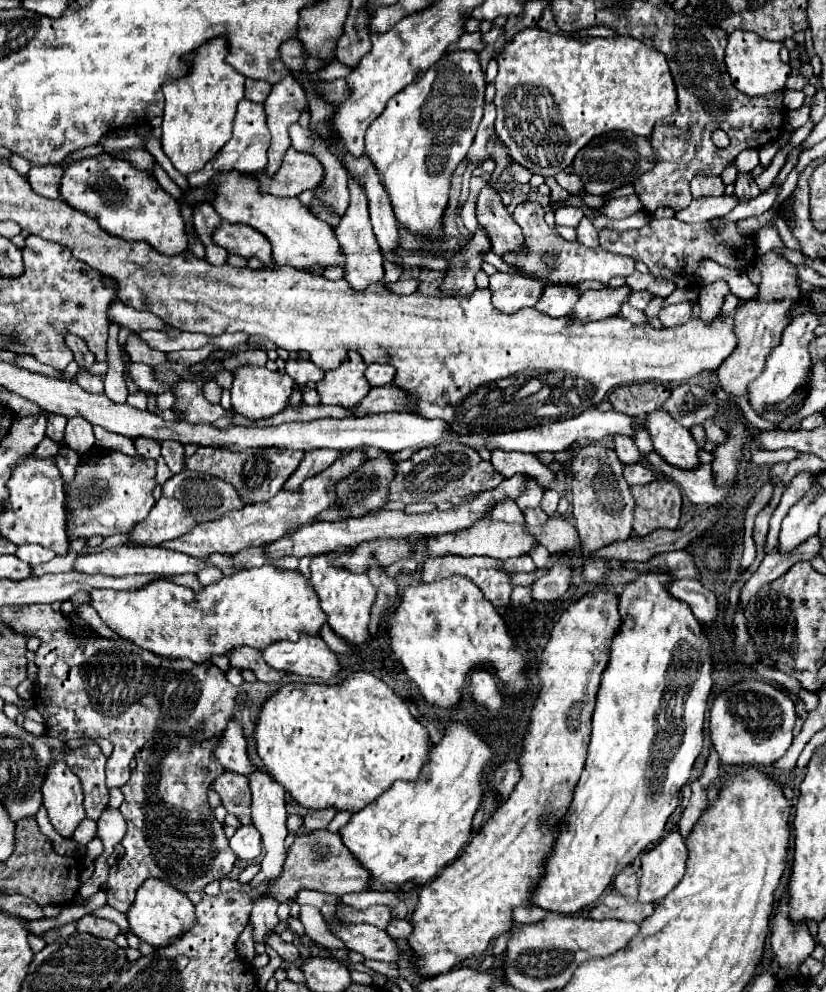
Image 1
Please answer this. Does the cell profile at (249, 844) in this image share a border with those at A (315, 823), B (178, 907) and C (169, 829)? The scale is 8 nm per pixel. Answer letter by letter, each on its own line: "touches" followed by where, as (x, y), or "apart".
A: apart
B: apart
C: touches (231, 849)

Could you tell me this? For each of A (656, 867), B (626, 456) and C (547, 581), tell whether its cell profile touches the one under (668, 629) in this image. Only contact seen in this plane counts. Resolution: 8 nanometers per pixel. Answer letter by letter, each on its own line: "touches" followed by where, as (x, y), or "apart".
A: touches (650, 847)
B: apart
C: apart

